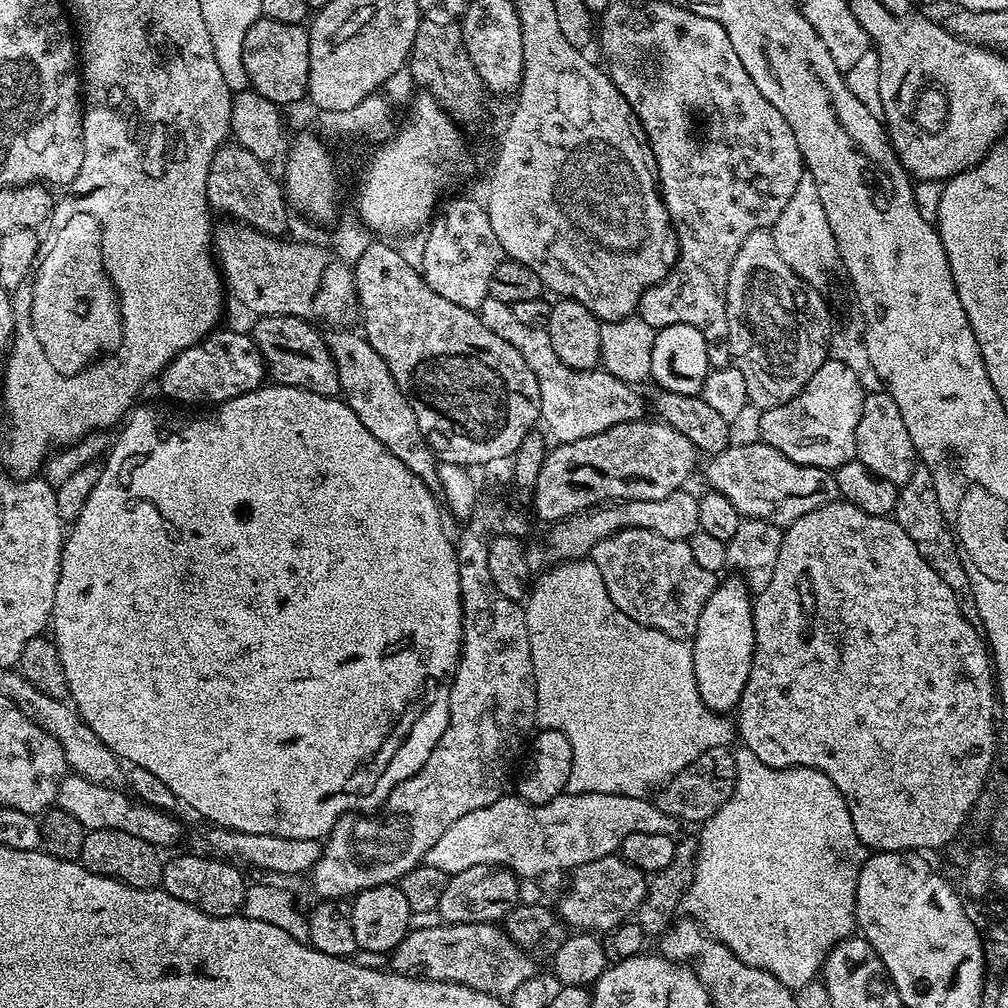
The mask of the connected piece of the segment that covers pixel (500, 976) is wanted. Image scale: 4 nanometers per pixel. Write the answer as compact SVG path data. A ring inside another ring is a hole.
M441 922L429 929L414 929L409 931L397 948L390 954L391 971L403 972L410 976L423 976L426 980L441 980L451 984L470 986L479 992L491 996L508 998L522 982L535 977L537 961L528 953L522 951L515 942L508 937L499 923L491 924L446 924Z

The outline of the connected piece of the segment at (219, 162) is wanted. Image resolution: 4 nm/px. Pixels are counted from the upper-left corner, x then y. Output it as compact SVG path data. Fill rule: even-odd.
M235 142L221 144L210 162L210 170L208 171L206 194L208 195L209 209L213 213L225 212L223 214L225 217L238 220L241 224L249 224L251 228L265 232L267 236L283 237L287 233L284 231L288 228L288 208L290 209L290 204L286 199L286 192L281 181L277 177L275 180L268 168L271 167L265 161L254 158L254 154L250 154L250 150L246 150L242 145Z

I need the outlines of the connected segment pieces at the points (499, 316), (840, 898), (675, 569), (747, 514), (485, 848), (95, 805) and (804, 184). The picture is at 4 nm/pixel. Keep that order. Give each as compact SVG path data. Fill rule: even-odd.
M489 298L482 302L478 315L486 330L494 330L498 338L510 342L510 346L522 354L526 366L534 370L534 378L538 378L540 418L543 427L548 427L547 435L552 435L556 444L578 442L578 438L605 432L615 424L645 419L644 400L636 393L639 391L633 385L622 382L614 378L614 374L603 370L579 372L566 366L558 354L554 354L547 327L519 321L512 305Z
M743 746L737 747L735 753L734 794L730 794L730 798L726 798L723 806L710 819L703 821L701 828L704 829L701 830L700 836L698 835L696 866L692 869L692 881L683 898L682 908L684 912L688 911L685 913L695 920L711 939L721 940L734 955L742 958L742 962L746 962L750 966L758 966L762 970L774 974L774 978L778 978L778 982L782 982L782 986L795 990L806 986L806 982L817 979L824 967L824 959L828 957L833 946L853 935L856 928L858 874L870 852L864 847L858 834L854 834L854 822L850 822L850 810L846 806L846 798L842 798L838 786L834 786L834 782L830 782L830 778L826 778L826 774L822 774L822 770L817 768L771 768L766 766L766 762L758 762L758 758L754 758L750 749Z
M623 528L622 531L599 540L592 547L590 559L594 566L598 566L602 582L614 606L618 606L622 614L626 614L634 622L645 624L654 630L662 630L662 634L670 634L679 640L695 636L698 618L702 618L702 606L706 606L718 583L717 573L698 566L698 558L694 558L689 541L662 538L662 534L654 534L645 528Z
M763 442L731 445L709 460L711 491L728 498L739 515L750 521L787 526L802 518L802 514L826 506L840 494L835 471L790 462L786 454L778 454L774 446Z
M568 792L556 796L545 804L531 804L516 794L505 794L498 802L462 814L430 850L426 850L423 863L449 876L470 866L493 864L508 868L518 878L544 878L547 872L560 872L563 868L575 870L583 864L603 856L619 853L622 842L630 834L677 835L681 821L667 816L651 799L622 794L597 792Z
M69 774L64 777L64 781L60 783L60 789L56 795L56 804L59 811L66 814L74 814L74 818L78 818L78 822L82 822L82 826L89 832L94 830L126 830L126 834L134 834L134 838L142 838L142 842L150 842L157 846L165 846L164 844L172 844L180 836L180 824L167 811L152 808L149 804L141 804L135 798L129 798L125 792L119 792L119 787L109 786L107 784L95 784L86 778Z
M806 174L800 180L793 197L787 202L782 214L778 216L778 222L772 225L770 231L778 254L800 279L813 287L825 287L828 274L839 263L839 256L836 239L830 230L826 212L822 210L822 202L819 201L812 176Z

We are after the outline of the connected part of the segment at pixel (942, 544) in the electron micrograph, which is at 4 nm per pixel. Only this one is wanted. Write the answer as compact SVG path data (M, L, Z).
M917 466L914 474L910 474L910 482L899 485L894 518L898 526L902 526L906 534L910 534L914 546L918 546L918 554L926 558L926 562L939 574L942 582L946 582L950 590L964 594L960 596L960 608L964 612L964 617L973 622L979 621L980 615L974 598L968 594L970 593L970 578L960 560L960 549L956 543L956 537L952 534L948 518L942 514L942 506L938 506L938 494L934 494L934 478L928 468Z

